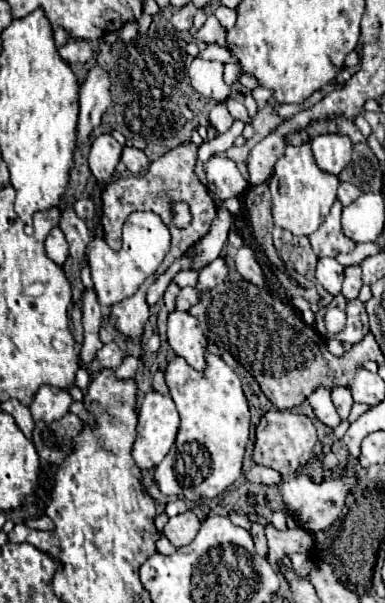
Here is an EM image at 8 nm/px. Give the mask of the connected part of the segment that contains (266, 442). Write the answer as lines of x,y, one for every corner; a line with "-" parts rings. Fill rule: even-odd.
270,410
268,414
262,416
256,428
254,462
270,466
278,472
296,472
302,464
308,462
314,444
316,444
316,428
308,416
292,414
290,410

